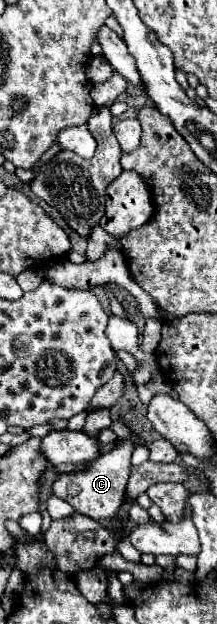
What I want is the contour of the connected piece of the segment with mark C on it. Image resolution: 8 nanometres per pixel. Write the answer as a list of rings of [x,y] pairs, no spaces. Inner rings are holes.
[[[133,439],[121,441],[109,455],[99,457],[95,463],[91,463],[83,471],[73,471],[73,473],[61,473],[55,483],[53,483],[53,493],[61,499],[65,499],[73,509],[81,515],[89,515],[109,527],[111,531],[119,531],[121,523],[113,523],[111,517],[115,517],[115,511],[121,507],[125,489],[127,489],[127,477],[131,469],[131,453],[135,449]]]

